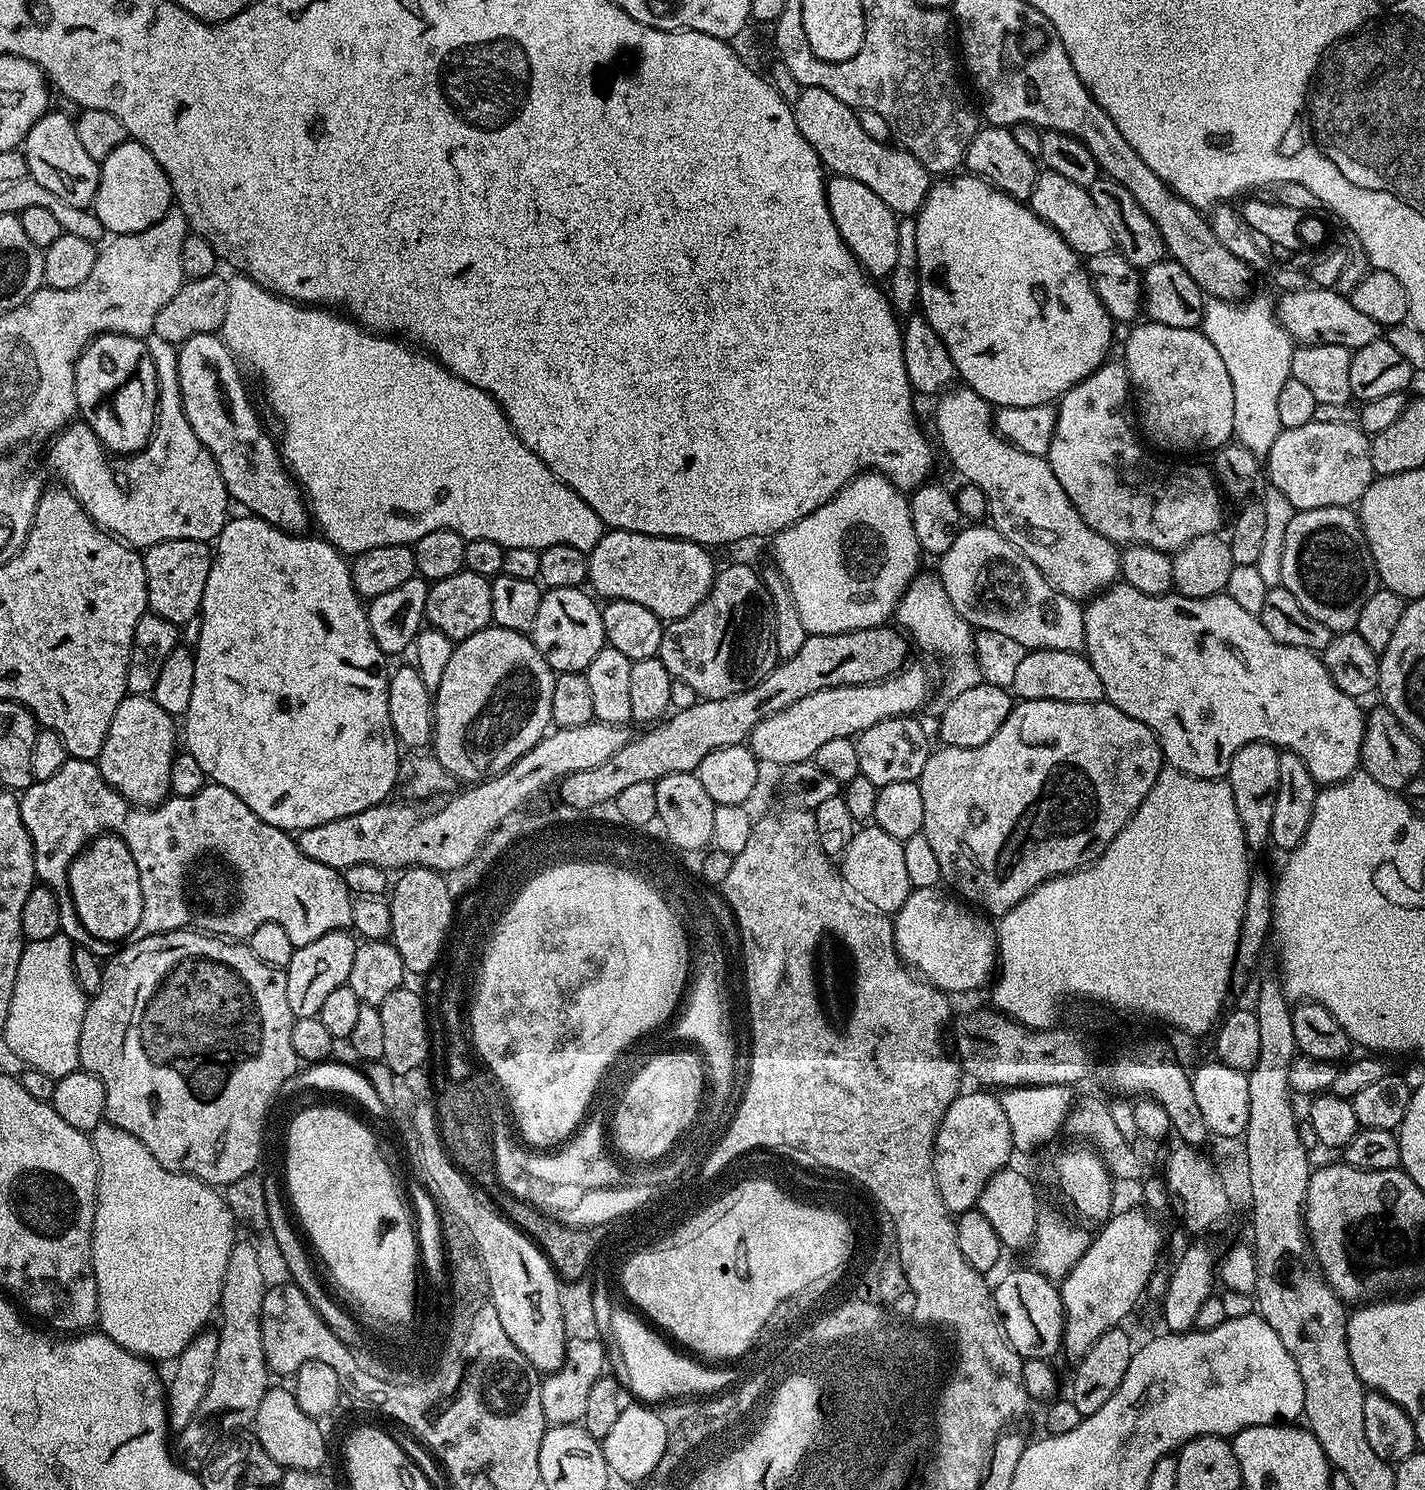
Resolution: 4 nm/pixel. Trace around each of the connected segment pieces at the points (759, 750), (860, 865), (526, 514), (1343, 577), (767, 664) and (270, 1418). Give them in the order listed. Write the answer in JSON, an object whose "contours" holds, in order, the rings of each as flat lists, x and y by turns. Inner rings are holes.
{"contours":[[[909,663,900,669,895,676,887,676,873,684,859,684,858,686,838,686,837,688,823,688,798,702,794,706,786,706,786,710,778,710,770,714,758,726,754,726,746,741,757,760,768,764,802,764,811,761,816,755,818,746,830,742,830,738,846,738,859,736,862,730,874,726,874,722,882,722,891,716,910,716,919,713,919,708,928,700,928,672,920,664]],[[875,826,857,827,838,867,844,877,844,883,850,886,850,890,854,890,858,898,870,902,870,906,885,914,899,912,913,891,910,877,906,875,903,843,890,838,886,830]],[[236,274,233,277,228,280,226,318,222,329,224,345,247,371,249,368,254,375,260,376,260,384,264,387,264,400,272,407,273,414,280,419,280,428,284,431,278,436,278,447,284,463,295,476,296,483,304,489,315,527,317,524,324,531,321,532,323,539,333,544,339,552,355,558,361,552,374,550,378,546,399,544,415,546,426,534,443,528,454,530,459,536,463,536,465,541,487,538,490,542,498,542,505,549,526,546,543,550,550,546,569,544,574,546,574,550,587,553,594,550,602,535,598,514,594,514,594,510,590,510,590,506,586,506,586,502,582,502,582,498,578,498,574,490,570,490,562,481,556,479,556,475,542,462,542,458,538,458,538,454,531,452,518,439,500,404,492,399,489,392,483,392,478,386,458,378,431,355,420,350,412,353,407,348,409,347,407,343,388,334,365,330,347,315,337,314,324,306,305,306,299,302,286,300,283,296,266,291,261,284,256,284,243,274]],[[1348,506,1293,511,1282,542,1280,584,1298,598,1310,618,1322,622,1333,634,1353,631,1362,606,1366,606,1366,598,1381,587,1376,563,1360,529,1359,515]],[[732,564,729,568,721,567,716,574,716,580,712,584,712,589,708,591,708,597,698,606,694,606,694,610,690,610,690,614,686,614,677,620,670,620,664,624,664,633,662,634,662,642,660,643,660,651,658,653,660,660,666,666,666,670,670,670,673,680,681,680,687,682,689,686,696,692,697,697,706,700,717,700,718,698,730,698,730,694,742,694,742,690,753,688,758,682,762,682,762,678,766,678,766,674,770,674,770,670,775,668,778,663,776,654,776,639,774,638,774,624,772,623,772,599,764,585,764,577,759,571,755,572,748,564]],[[272,1386,262,1398,262,1402,258,1402,254,1435,262,1450,266,1450,266,1454,270,1454,270,1458,274,1458,274,1462,280,1465,281,1469,319,1472,328,1460,328,1444,324,1441,320,1424,321,1421,317,1417,307,1416,302,1406,298,1406,295,1391,291,1387]]]}

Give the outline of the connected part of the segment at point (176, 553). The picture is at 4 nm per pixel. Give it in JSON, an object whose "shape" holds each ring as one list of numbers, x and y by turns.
{"shape":[[171,540,143,549,142,555,151,615,166,618,166,622,174,622,177,626,185,626,192,619,193,623,197,619,202,594,206,590,213,549,203,540]]}

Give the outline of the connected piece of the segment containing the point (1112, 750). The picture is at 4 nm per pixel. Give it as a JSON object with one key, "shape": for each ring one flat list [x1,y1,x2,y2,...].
{"shape":[[1107,699,1094,702,1062,702,1061,700,1020,700,1012,709,1012,713,998,726,998,734,990,738,990,742,982,742,982,746,973,748,950,748,940,746,929,755,926,767,922,770,918,781,922,790,922,810,924,811,923,836,934,854,938,857,938,866,943,883,953,888,953,893,959,894,969,905,983,910,985,913,993,912,999,918,1008,912,1022,898,1034,891,1040,884,1054,879,1055,876,1067,876,1070,872,1076,872,1101,856,1114,842,1114,838,1126,826,1128,819,1142,806,1146,794,1150,794,1150,786,1158,778,1160,769,1165,767,1164,754,1160,750,1160,743,1156,741,1156,735,1145,724,1130,718,1118,706,1108,703]]}

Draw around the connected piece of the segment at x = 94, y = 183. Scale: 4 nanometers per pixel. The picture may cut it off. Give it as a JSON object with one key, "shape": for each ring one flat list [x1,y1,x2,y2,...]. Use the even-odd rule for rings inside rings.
{"shape":[[49,112,26,134,22,151,26,158,28,174,38,182,38,186,46,186,50,194,58,194,62,202,75,208,88,208,96,199,96,191,100,185,100,164,82,146,76,133,73,117,64,112]]}

